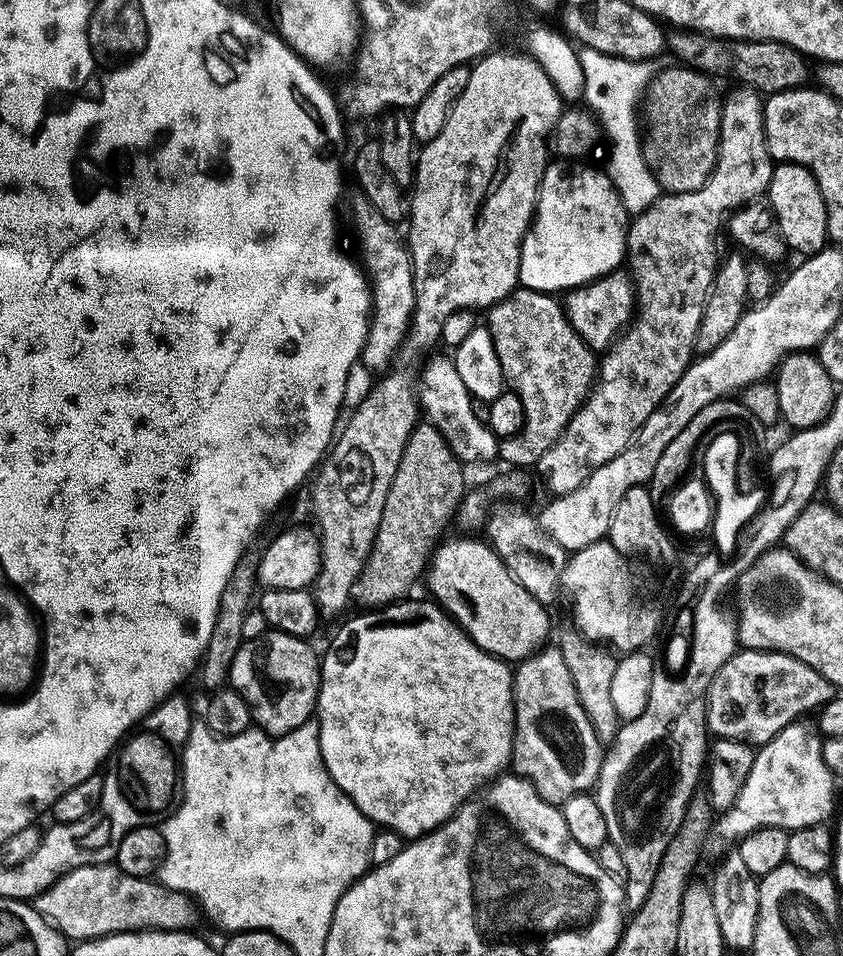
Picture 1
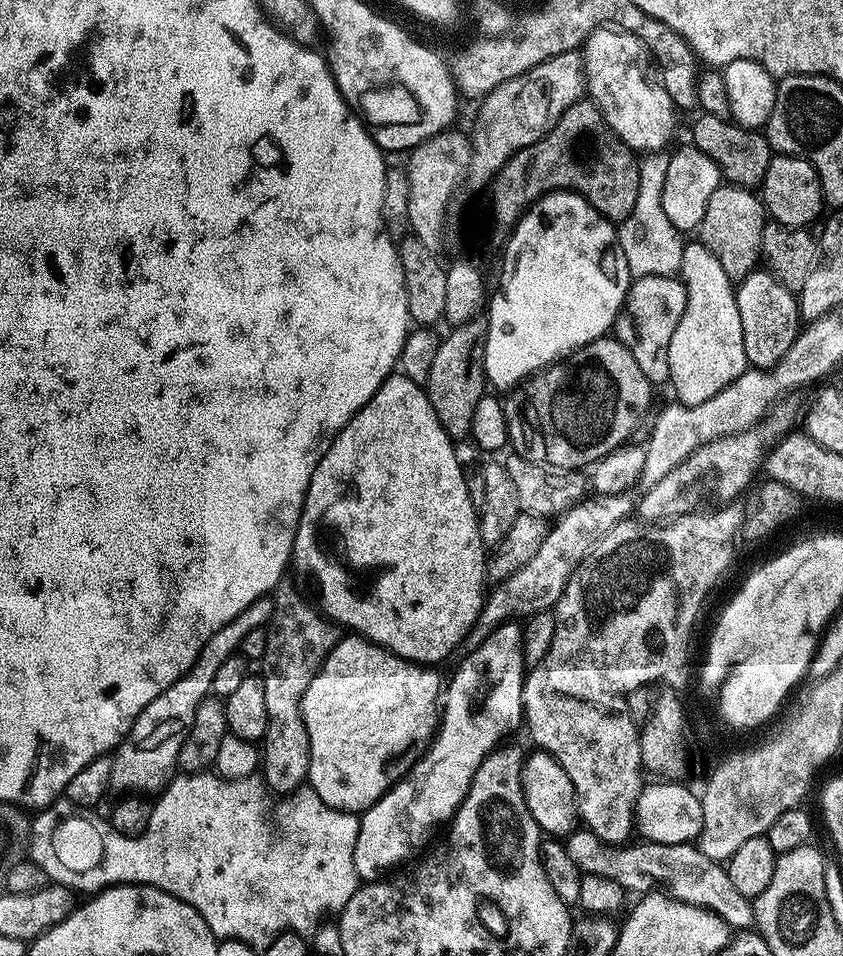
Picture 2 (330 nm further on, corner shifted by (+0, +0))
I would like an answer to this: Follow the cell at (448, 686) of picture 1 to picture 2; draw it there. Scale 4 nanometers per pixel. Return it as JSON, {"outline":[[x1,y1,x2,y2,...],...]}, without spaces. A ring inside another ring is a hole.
{"outline":[[348,634,345,637,345,640,344,637,337,639,332,652,324,659,324,665,318,670,318,674,310,682,310,686,306,686,306,694,302,698,300,709,302,710,302,718,306,722,306,734,310,734,310,766,308,767,307,783,310,785,311,791,316,792,318,798,322,798,322,802,326,802,326,806,337,808,343,812,363,814,368,808,373,808,396,781,403,780,407,776,409,768,420,759,424,749,428,747,432,737,436,735,438,701,442,696,442,680,440,684,439,674,431,667,403,660,400,656,396,656,393,652,387,652,384,648,379,648,377,644,365,640,362,636]]}

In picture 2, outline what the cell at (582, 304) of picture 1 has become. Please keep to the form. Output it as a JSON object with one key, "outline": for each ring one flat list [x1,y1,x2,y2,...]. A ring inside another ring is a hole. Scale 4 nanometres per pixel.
{"outline":[[637,276,628,285,628,293,620,315,616,317,614,336,634,354,634,362,642,369,642,374,653,386,667,385,668,351,670,337,678,330,678,321,682,319,682,310,686,310,686,290,683,282,676,276]]}

